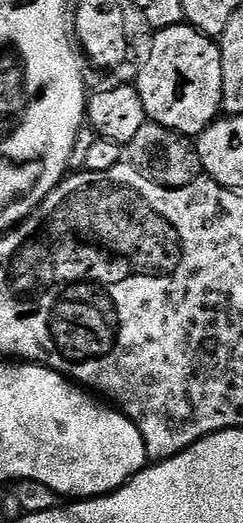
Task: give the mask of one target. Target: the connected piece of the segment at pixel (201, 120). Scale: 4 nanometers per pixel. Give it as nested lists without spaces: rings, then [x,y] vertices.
[[[188,24],[158,30],[152,35],[153,51],[135,79],[143,100],[145,117],[176,134],[199,136],[216,122],[223,107],[223,60],[221,47],[208,34]]]

